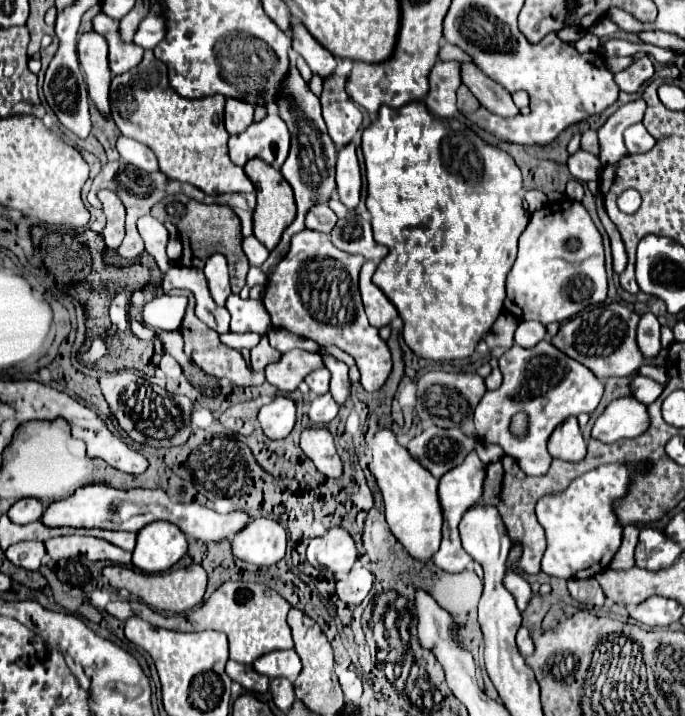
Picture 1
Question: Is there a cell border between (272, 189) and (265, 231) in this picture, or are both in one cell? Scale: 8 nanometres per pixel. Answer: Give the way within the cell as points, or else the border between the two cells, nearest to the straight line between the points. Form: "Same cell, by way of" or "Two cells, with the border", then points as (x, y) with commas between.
Same cell, by way of (273, 211)

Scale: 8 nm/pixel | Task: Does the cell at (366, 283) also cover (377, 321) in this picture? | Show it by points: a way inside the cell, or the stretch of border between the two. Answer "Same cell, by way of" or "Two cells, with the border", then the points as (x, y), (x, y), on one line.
Same cell, by way of (372, 302)

